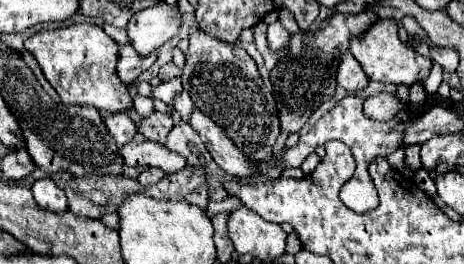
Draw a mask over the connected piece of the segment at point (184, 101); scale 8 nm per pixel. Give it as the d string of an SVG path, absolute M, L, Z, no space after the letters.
M184 91L180 97L176 97L174 109L180 113L180 117L182 117L186 123L190 121L190 115L192 115L192 111L194 111L194 105L192 105L192 99L188 97L186 91Z

